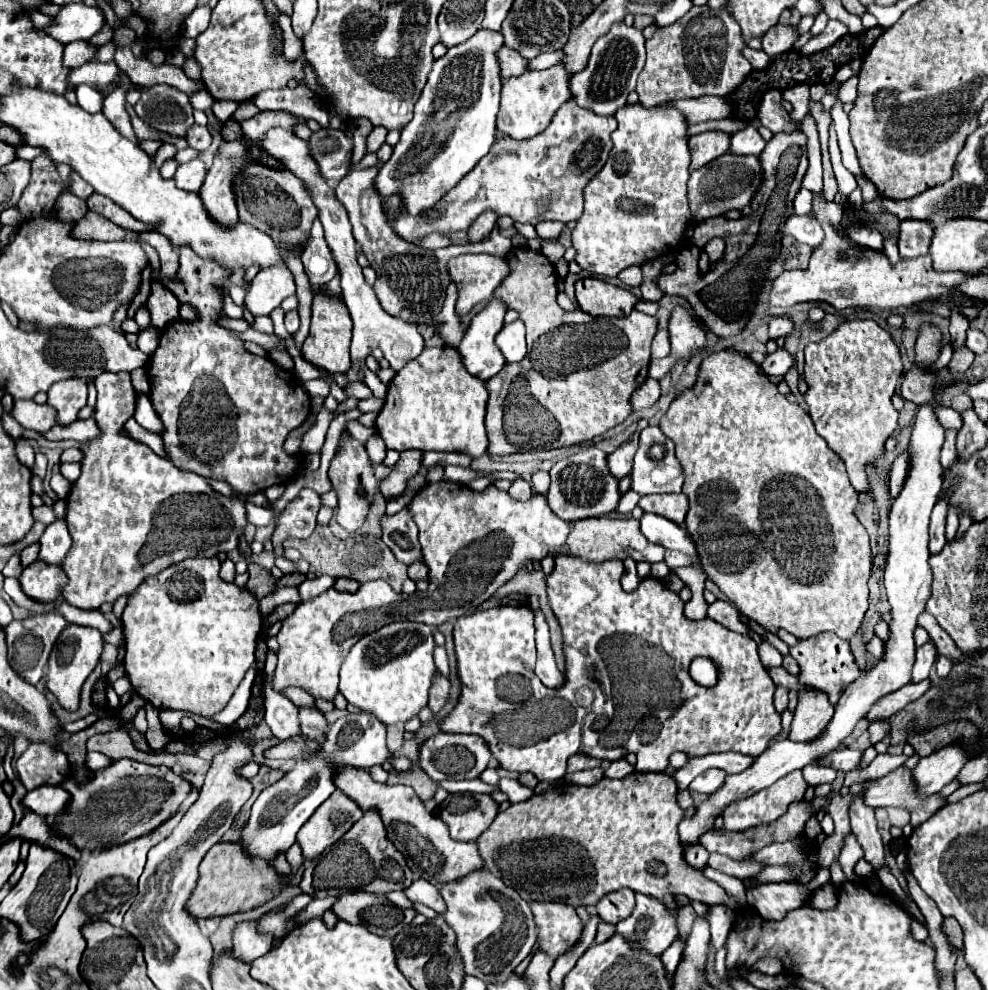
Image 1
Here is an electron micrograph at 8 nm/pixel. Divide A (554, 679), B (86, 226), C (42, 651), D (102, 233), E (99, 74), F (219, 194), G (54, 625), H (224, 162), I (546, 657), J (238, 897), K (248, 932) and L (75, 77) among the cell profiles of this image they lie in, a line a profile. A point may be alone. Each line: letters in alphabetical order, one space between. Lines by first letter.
A I
B D
C G
E L
F H
J
K

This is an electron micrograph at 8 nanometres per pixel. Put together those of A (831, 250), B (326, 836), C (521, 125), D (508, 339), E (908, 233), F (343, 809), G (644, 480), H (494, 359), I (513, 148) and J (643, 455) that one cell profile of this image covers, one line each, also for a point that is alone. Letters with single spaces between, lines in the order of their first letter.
A
B F
C
D
E
G J
H
I

